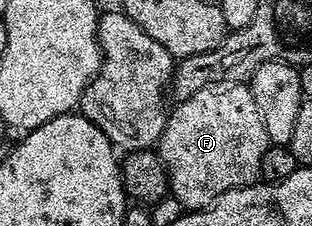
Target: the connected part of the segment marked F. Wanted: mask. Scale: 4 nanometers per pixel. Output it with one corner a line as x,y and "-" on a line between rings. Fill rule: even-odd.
248,83
206,86
176,107
165,117
159,155
169,175
172,199
177,199
182,209
207,208
223,193
261,180
259,162
271,145

